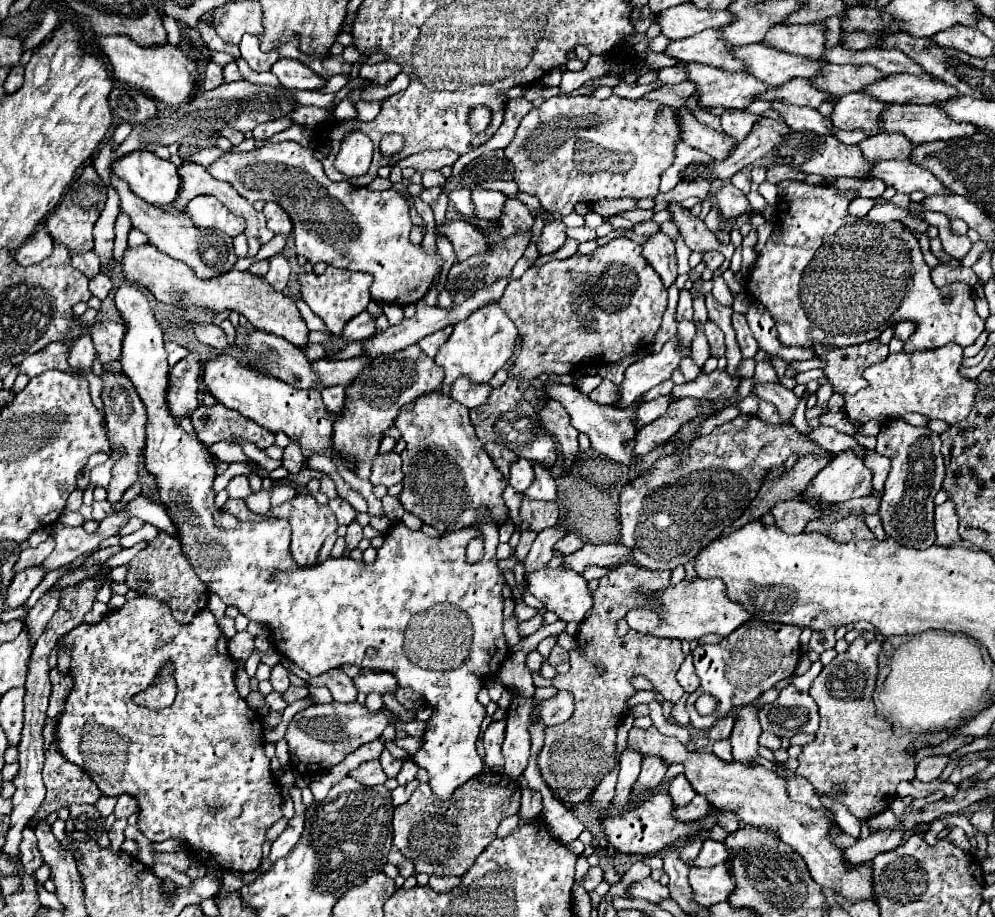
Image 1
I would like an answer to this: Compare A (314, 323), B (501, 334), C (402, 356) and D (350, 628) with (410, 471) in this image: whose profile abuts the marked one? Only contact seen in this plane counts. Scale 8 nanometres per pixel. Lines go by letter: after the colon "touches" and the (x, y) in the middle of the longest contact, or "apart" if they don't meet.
A: apart
B: touches (442, 392)
C: touches (411, 401)
D: touches (477, 523)

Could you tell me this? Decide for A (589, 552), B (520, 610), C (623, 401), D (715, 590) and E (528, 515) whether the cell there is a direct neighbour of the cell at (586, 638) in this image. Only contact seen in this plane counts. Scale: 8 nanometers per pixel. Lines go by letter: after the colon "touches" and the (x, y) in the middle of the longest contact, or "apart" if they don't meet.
A: touches (620, 563)
B: apart
C: apart
D: touches (656, 635)
E: apart

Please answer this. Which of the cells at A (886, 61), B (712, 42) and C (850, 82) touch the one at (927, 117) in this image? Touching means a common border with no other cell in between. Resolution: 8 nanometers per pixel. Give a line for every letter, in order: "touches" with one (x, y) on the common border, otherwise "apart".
A: apart
B: apart
C: apart

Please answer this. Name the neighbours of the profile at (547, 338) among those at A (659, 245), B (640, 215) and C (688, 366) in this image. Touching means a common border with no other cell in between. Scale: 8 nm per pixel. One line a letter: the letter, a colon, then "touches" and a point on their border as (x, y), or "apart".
A: touches (653, 268)
B: apart
C: apart

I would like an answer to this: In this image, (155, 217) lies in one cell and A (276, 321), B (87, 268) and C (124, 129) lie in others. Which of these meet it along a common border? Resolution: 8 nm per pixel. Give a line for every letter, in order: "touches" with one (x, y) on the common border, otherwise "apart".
A: touches (187, 265)
B: apart
C: apart

